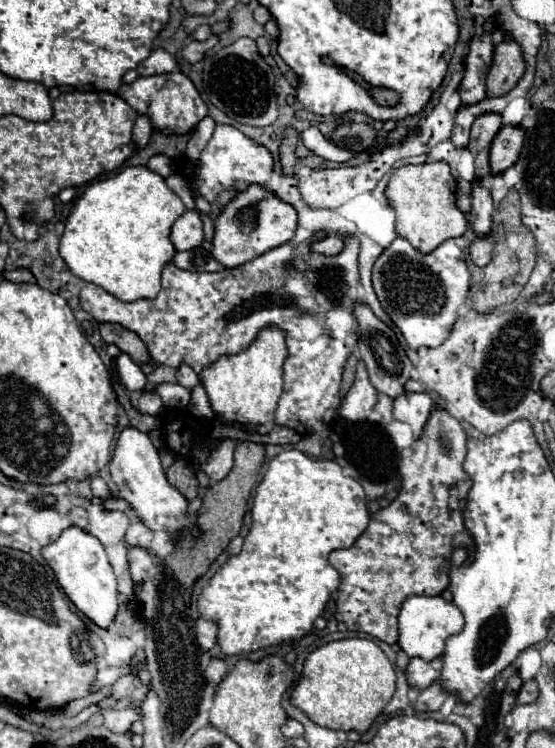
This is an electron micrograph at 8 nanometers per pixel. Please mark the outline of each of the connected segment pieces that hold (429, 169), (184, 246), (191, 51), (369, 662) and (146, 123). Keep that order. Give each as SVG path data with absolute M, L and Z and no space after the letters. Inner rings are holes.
M447 162L401 166L391 176L385 196L397 212L397 234L423 254L429 254L449 238L461 236L467 228L467 218L457 208L457 180L451 176Z
M187 210L171 228L171 242L177 252L193 250L203 242L203 224L197 210Z
M211 36L211 38L205 40L205 42L193 40L193 42L189 42L189 44L183 48L183 58L185 58L187 62L195 64L195 62L199 62L199 60L205 56L205 52L211 50L215 44L217 44L217 36Z
M369 638L329 642L305 660L303 674L291 692L291 704L303 710L315 724L331 730L367 732L395 694L395 670L383 650Z
M137 116L135 128L133 128L133 140L137 140L139 148L147 146L147 142L151 138L151 132L153 132L153 126L151 126L149 116Z

